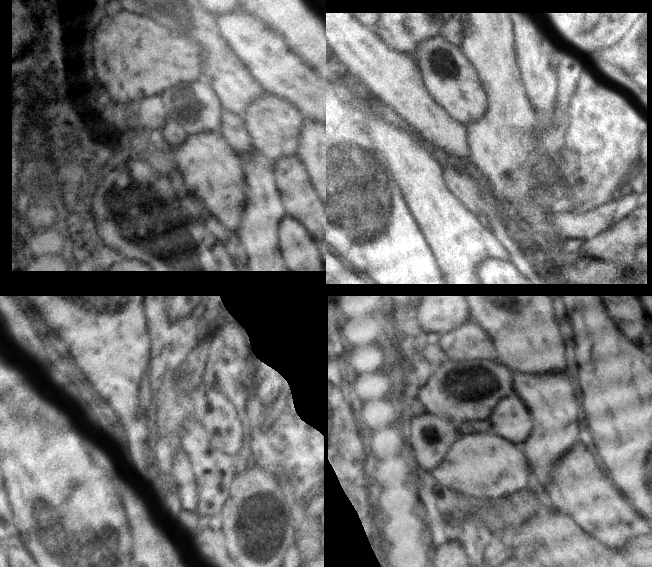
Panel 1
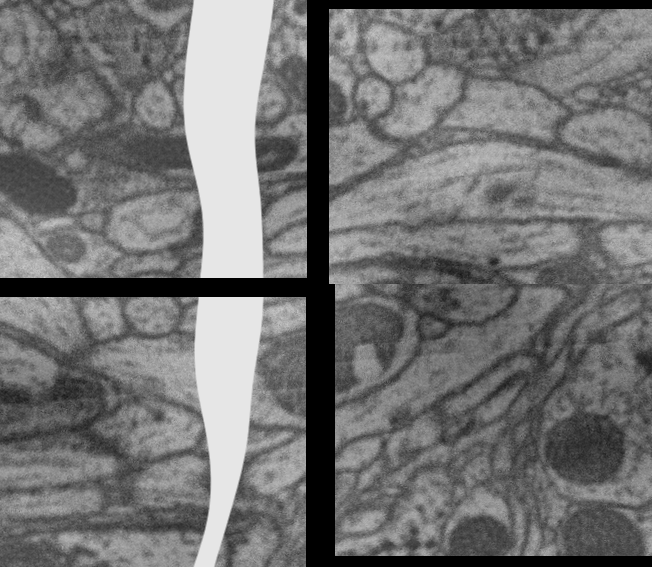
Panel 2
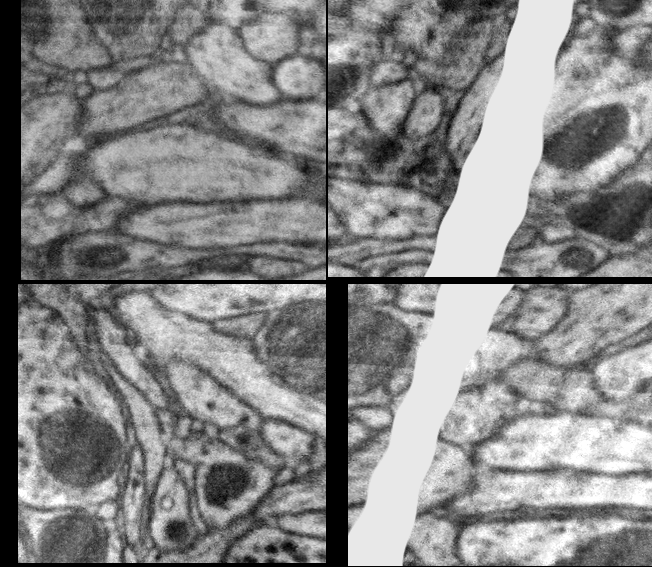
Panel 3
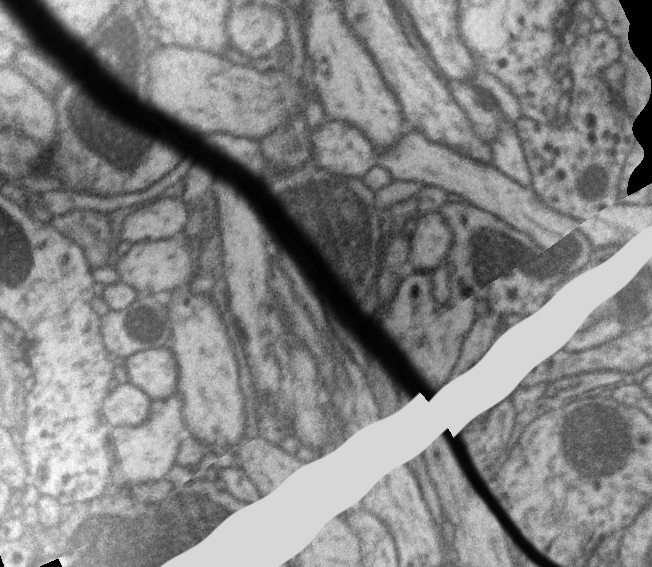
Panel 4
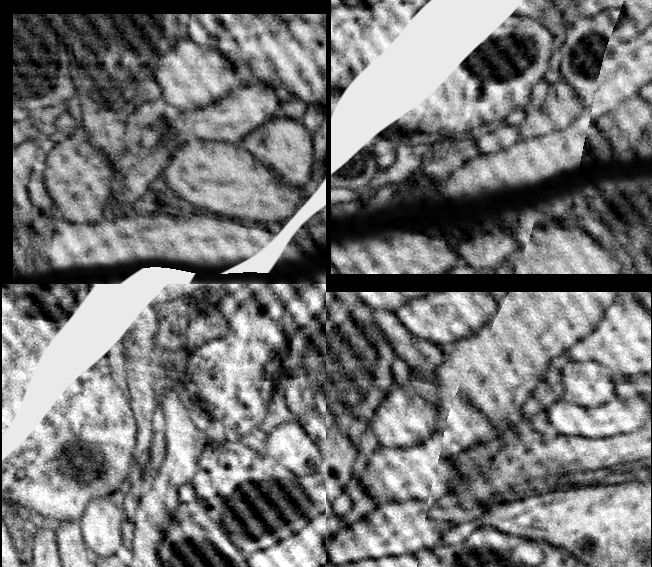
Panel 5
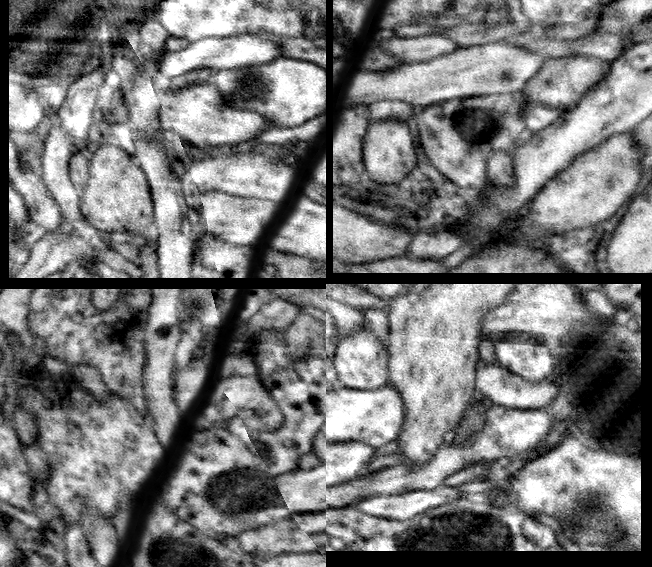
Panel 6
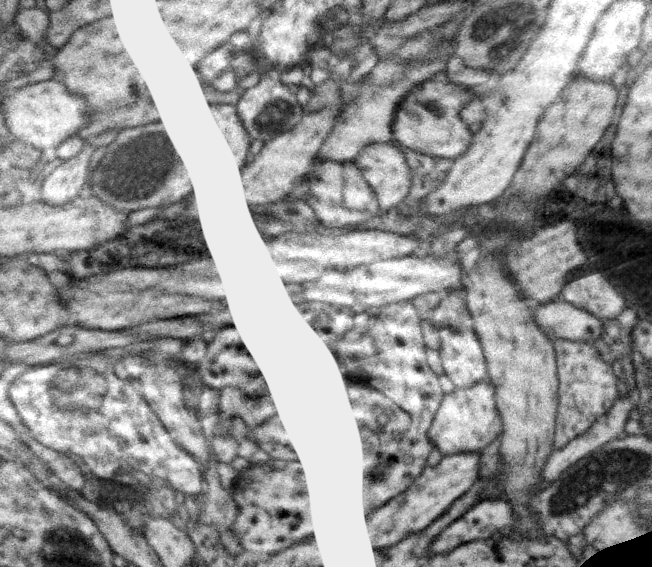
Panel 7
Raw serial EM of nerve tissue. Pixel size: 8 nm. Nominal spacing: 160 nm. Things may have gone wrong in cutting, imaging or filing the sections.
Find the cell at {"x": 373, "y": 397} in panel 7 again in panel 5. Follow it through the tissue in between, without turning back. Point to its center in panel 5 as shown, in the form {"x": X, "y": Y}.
{"x": 292, "y": 446}

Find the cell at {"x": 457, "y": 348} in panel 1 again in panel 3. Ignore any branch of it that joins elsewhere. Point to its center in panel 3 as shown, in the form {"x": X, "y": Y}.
{"x": 388, "y": 106}

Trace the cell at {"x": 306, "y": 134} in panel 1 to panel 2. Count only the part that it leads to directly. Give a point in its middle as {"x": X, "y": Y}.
{"x": 267, "y": 322}

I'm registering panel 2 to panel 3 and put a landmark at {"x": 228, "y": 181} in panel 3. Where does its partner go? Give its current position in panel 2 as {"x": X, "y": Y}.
{"x": 453, "y": 199}

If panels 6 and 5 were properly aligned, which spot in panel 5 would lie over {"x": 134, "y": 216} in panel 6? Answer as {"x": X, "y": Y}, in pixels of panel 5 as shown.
{"x": 82, "y": 225}

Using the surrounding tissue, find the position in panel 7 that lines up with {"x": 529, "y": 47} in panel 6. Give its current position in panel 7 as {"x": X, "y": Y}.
{"x": 456, "y": 5}

